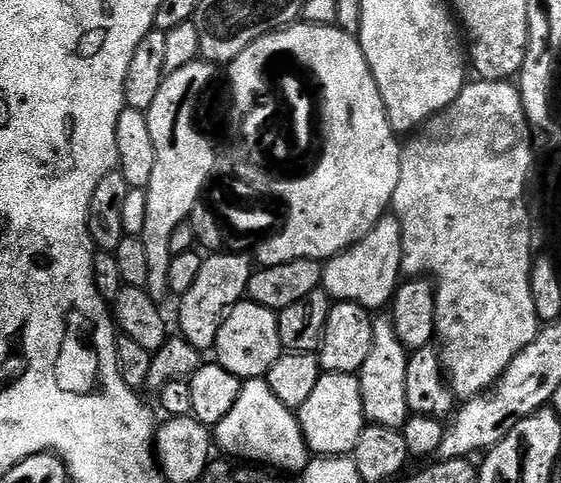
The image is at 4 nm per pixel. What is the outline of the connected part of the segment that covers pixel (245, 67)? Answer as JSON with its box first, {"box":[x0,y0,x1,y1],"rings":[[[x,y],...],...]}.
{"box":[228,23,402,267],"rings":[[[294,23],[287,29],[279,29],[275,33],[268,33],[263,39],[255,39],[247,51],[240,53],[228,66],[231,92],[237,97],[237,137],[241,141],[241,149],[253,152],[253,157],[265,169],[277,169],[277,181],[269,182],[259,179],[257,165],[253,161],[244,162],[241,172],[241,181],[249,185],[249,181],[257,181],[257,189],[269,193],[269,201],[277,197],[277,201],[285,201],[285,209],[289,209],[289,221],[284,235],[279,235],[277,241],[269,241],[265,249],[261,249],[261,258],[256,264],[261,267],[275,267],[279,263],[291,263],[295,259],[311,259],[312,261],[326,262],[330,257],[336,257],[360,239],[365,237],[375,227],[375,223],[386,216],[387,210],[392,206],[395,187],[399,187],[399,167],[401,166],[402,142],[398,134],[393,132],[389,116],[385,110],[383,99],[379,95],[379,87],[369,70],[367,59],[361,50],[361,43],[357,37],[347,35],[336,25],[307,25]]]}

